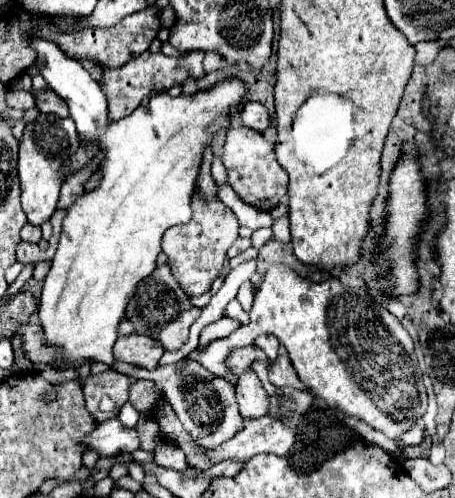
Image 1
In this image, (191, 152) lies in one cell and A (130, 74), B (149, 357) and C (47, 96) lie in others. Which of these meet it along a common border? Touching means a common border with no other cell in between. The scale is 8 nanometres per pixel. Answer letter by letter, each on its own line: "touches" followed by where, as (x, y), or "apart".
A: touches (107, 107)
B: touches (112, 348)
C: touches (60, 98)

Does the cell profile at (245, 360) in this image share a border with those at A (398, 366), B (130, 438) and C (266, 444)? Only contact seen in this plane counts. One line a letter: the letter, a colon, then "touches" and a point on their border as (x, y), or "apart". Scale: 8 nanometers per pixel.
A: touches (228, 354)
B: apart
C: apart

